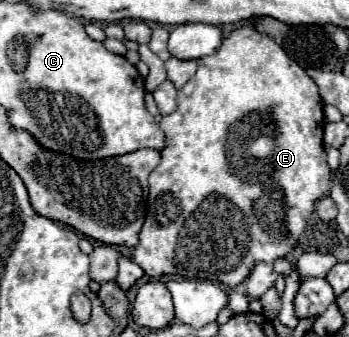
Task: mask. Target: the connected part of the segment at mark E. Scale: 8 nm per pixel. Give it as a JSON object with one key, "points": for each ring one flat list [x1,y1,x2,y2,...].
{"points":[[244,25,236,31,232,31,230,37,226,37,220,45,220,49,210,55,202,57,196,75,178,91,178,107,172,115,164,115,160,121,162,131,166,133,166,149,162,151,160,165,150,173,148,178,149,195,147,199,147,212,142,231,140,231,140,243,132,249,130,259,136,261,146,275,150,277,162,277,162,275,180,275,188,279,212,279,226,285,238,285,242,283,252,267,256,263,272,263,278,257,286,257,296,249,296,243,306,227,308,215,314,211,314,201,320,199,330,191,332,185,332,171,326,163,326,153,322,147,322,129,324,129,324,113,320,103,318,87,316,83,306,75,306,71,292,61,284,49,274,43,270,37,260,35,256,29]]}

